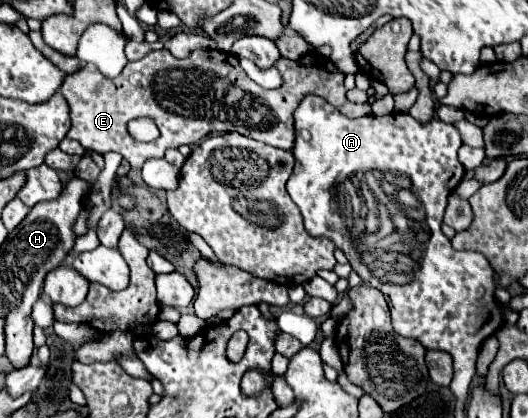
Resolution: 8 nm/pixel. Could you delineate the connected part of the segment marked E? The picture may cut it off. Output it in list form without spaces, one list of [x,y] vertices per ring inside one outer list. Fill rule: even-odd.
[[[167,49],[161,51],[149,51],[143,59],[139,61],[129,61],[125,69],[117,77],[105,77],[95,65],[83,65],[79,73],[67,75],[61,93],[69,101],[71,107],[71,129],[67,133],[69,139],[79,141],[87,151],[97,151],[97,153],[121,153],[133,169],[141,169],[143,163],[151,157],[163,157],[165,149],[169,147],[181,147],[181,145],[193,145],[207,137],[209,133],[229,133],[237,131],[245,137],[251,137],[255,141],[261,141],[271,147],[279,147],[285,151],[291,151],[295,145],[295,127],[293,127],[293,113],[299,107],[301,99],[305,95],[319,95],[325,101],[329,101],[333,107],[337,107],[343,115],[347,117],[361,117],[371,113],[369,103],[351,103],[347,101],[345,85],[343,79],[345,75],[325,57],[319,53],[311,51],[305,57],[291,61],[281,57],[274,65],[281,75],[283,75],[283,87],[279,89],[263,89],[257,83],[253,83],[245,71],[239,65],[239,59],[233,53],[225,51],[209,51],[209,49],[195,49],[189,53],[185,59],[173,57]],[[137,117],[149,117],[155,121],[159,129],[159,139],[155,139],[151,145],[141,145],[141,141],[133,139],[127,133],[127,123]]]

